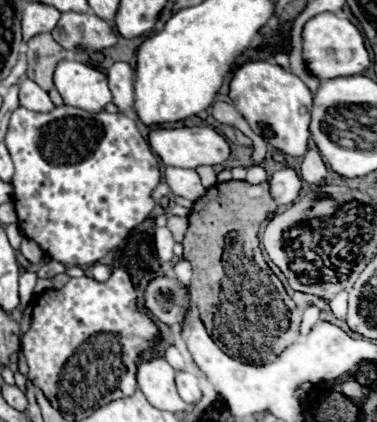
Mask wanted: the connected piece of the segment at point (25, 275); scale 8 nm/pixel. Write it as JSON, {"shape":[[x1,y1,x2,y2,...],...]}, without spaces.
{"shape":[[22,272,20,276,20,305,22,311,33,298,34,284,36,284,36,274,34,272]]}

